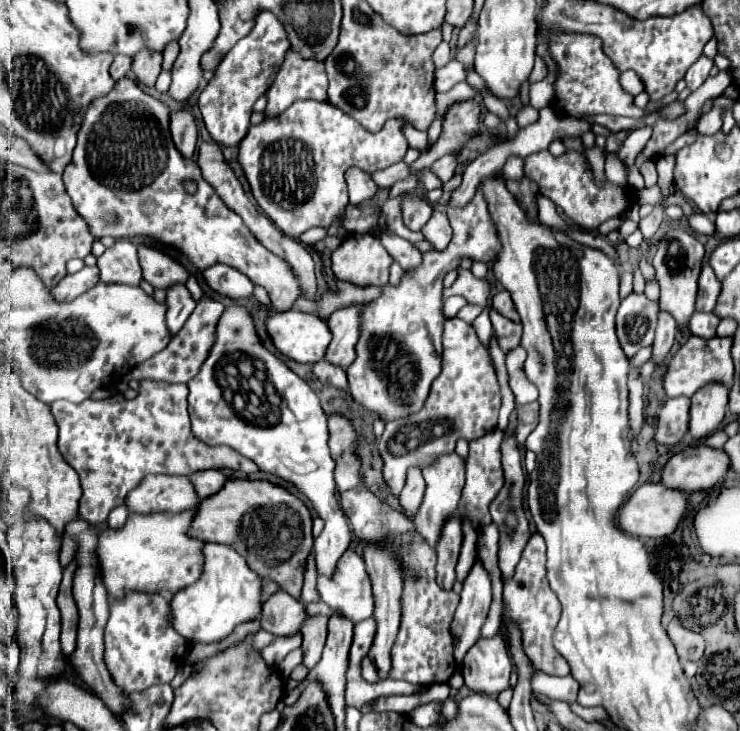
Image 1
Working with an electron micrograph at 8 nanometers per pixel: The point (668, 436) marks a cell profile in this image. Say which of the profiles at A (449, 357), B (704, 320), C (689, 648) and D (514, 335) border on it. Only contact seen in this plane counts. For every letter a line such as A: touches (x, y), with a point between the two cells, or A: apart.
A: apart
B: apart
C: apart
D: apart

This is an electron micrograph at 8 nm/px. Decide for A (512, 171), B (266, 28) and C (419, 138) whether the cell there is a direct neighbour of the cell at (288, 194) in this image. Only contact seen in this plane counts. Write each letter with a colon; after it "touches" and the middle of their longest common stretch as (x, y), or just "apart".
A: apart
B: touches (245, 136)
C: touches (404, 135)

